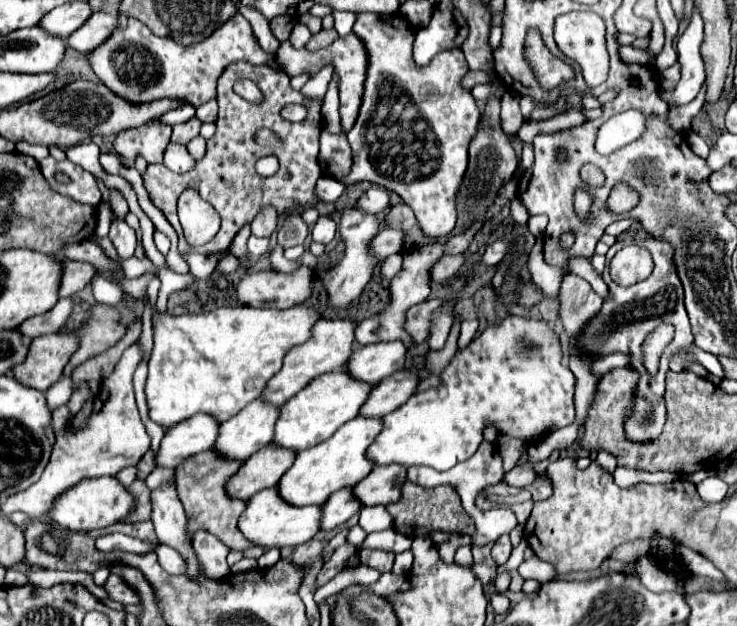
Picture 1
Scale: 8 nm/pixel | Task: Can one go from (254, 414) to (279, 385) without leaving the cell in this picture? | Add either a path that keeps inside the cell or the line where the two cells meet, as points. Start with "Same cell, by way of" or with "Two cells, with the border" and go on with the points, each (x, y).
Two cells, with the border (259, 398), (261, 399), (261, 401), (264, 401), (265, 403), (270, 403), (280, 408)

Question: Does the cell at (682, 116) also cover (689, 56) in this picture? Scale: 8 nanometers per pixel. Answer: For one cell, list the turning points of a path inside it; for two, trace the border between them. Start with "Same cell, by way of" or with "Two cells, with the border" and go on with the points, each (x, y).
Two cells, with the border (671, 107), (684, 106), (691, 103), (697, 97), (698, 93), (701, 90), (702, 84), (705, 82)

